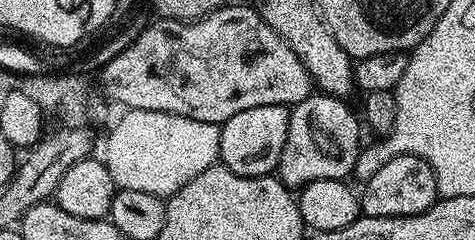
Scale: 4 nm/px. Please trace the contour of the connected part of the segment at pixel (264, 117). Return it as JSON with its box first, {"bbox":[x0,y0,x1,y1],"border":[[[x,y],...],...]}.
{"bbox":[219,105,288,177],"border":[[[258,105],[258,109],[242,109],[242,113],[234,113],[234,117],[219,124],[219,162],[242,177],[272,175],[280,166],[282,149],[286,149],[288,113],[288,107],[278,105]]]}

